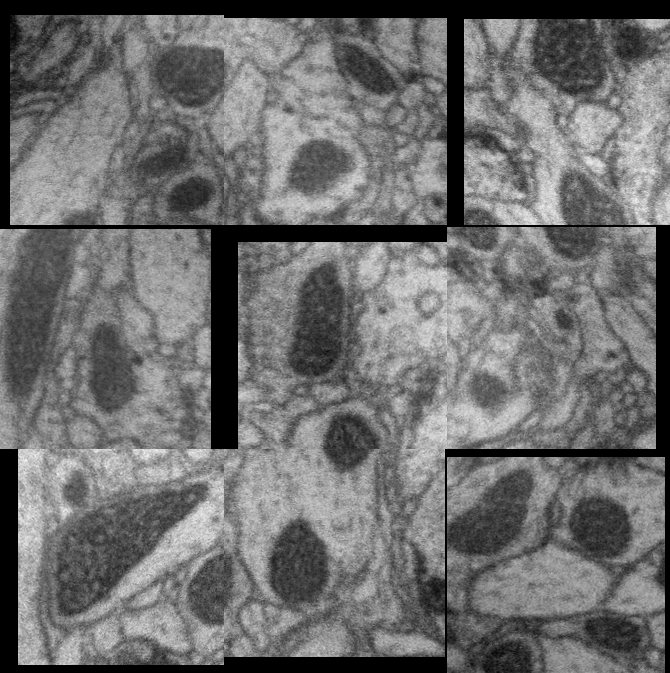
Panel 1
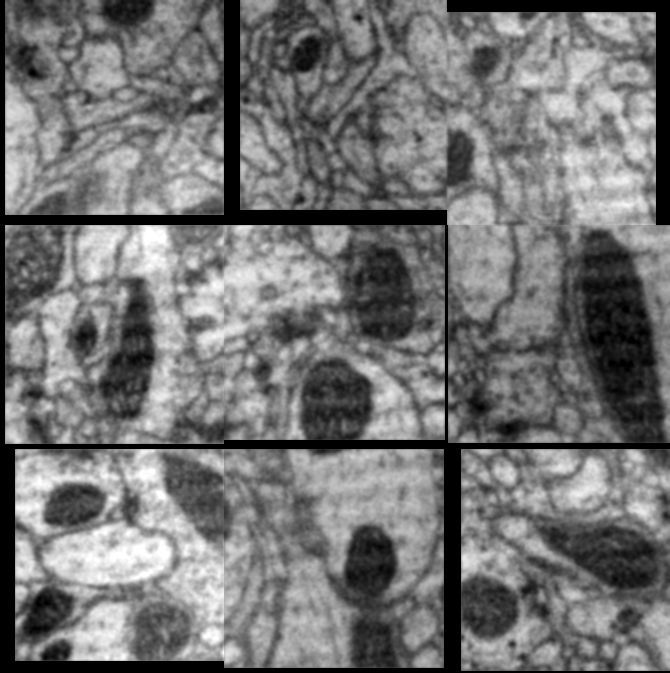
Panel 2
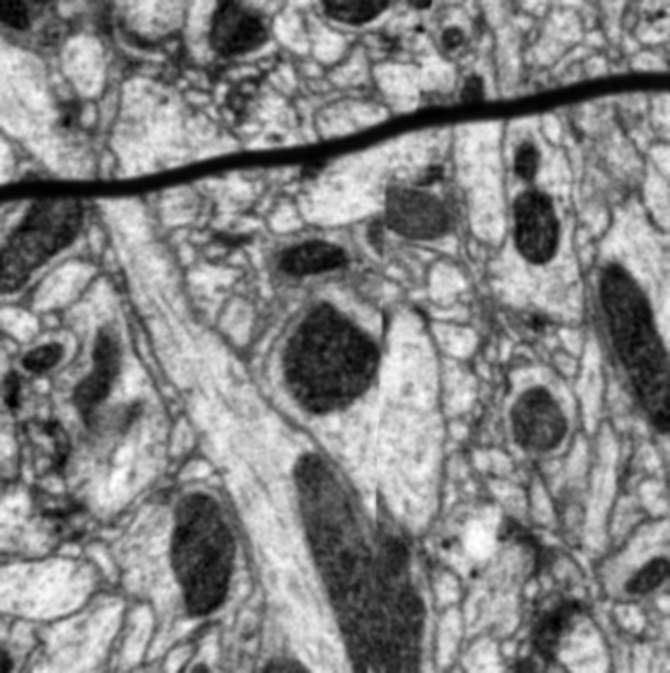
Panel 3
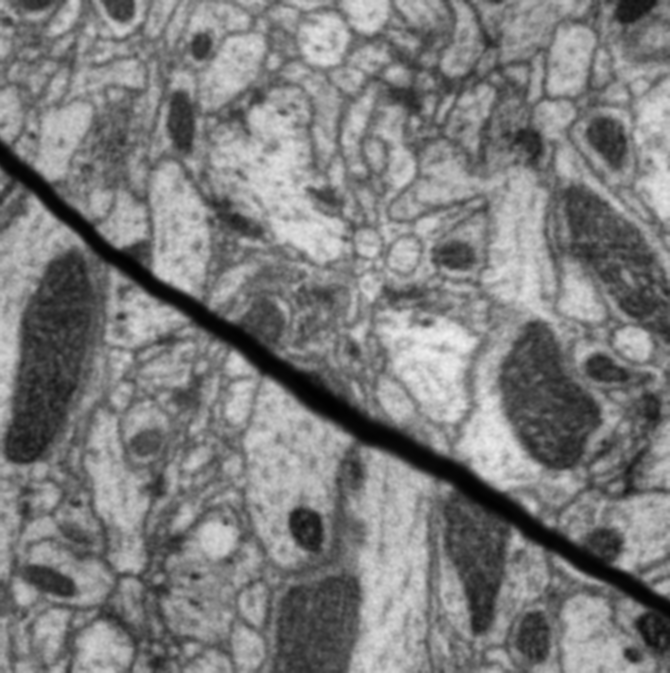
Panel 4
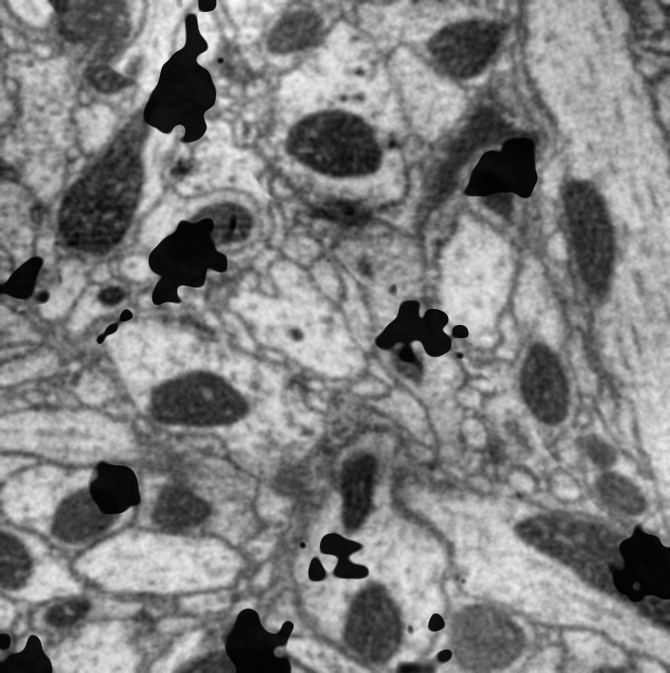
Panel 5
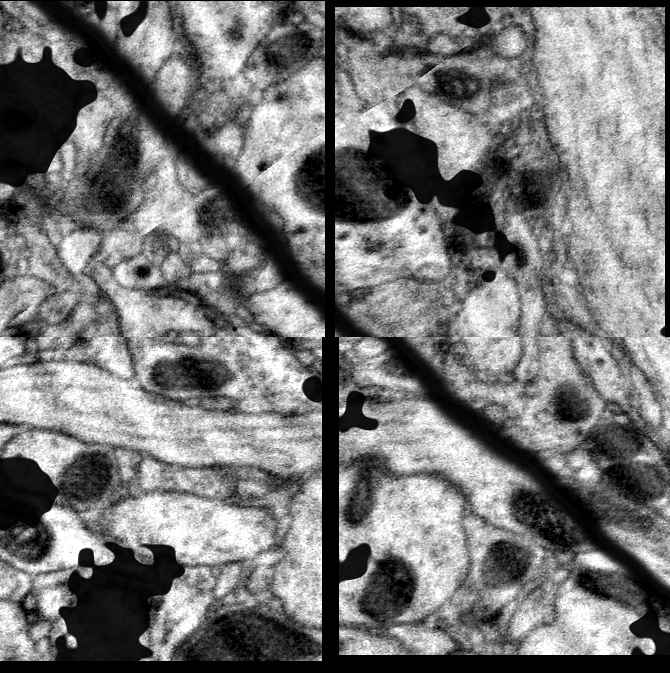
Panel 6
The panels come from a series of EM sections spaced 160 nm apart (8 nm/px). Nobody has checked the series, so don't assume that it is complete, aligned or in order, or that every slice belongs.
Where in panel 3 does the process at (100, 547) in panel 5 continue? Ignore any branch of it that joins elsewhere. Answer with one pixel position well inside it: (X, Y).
(48, 591)

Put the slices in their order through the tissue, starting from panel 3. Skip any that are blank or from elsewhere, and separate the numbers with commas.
3, 4, 2, 1, 5, 6

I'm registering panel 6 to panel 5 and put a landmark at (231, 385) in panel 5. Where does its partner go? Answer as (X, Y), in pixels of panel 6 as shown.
(225, 356)

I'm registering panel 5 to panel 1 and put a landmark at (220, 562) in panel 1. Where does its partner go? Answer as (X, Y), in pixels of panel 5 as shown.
(488, 609)

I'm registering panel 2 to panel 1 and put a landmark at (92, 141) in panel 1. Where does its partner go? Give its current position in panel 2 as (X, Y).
(579, 137)

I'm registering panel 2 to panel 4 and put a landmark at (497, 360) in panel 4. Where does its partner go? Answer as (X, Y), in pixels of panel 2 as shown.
(154, 324)

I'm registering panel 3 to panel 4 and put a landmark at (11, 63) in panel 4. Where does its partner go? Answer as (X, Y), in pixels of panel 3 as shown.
(651, 37)

